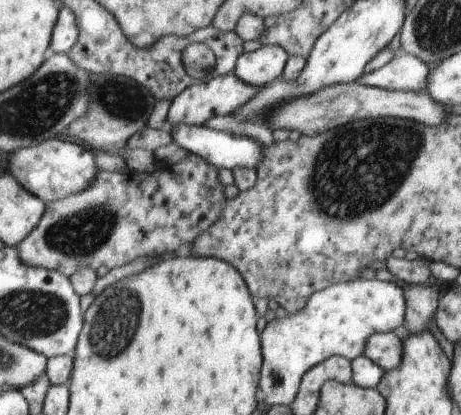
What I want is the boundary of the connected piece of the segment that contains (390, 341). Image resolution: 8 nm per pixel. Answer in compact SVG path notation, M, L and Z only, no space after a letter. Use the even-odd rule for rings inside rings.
M398 332L373 333L367 343L363 356L375 362L385 371L393 371L401 365L403 359L402 335Z

